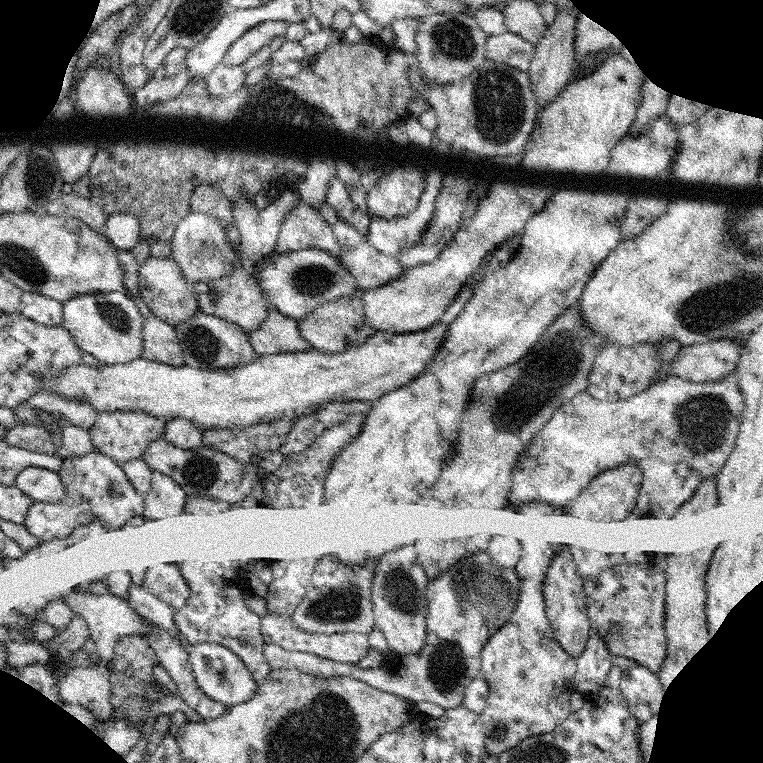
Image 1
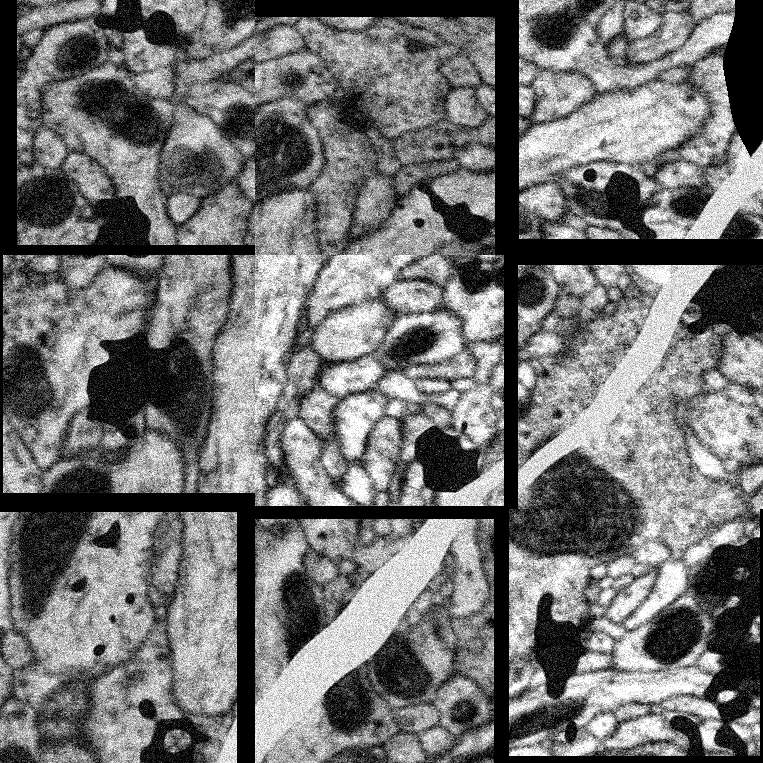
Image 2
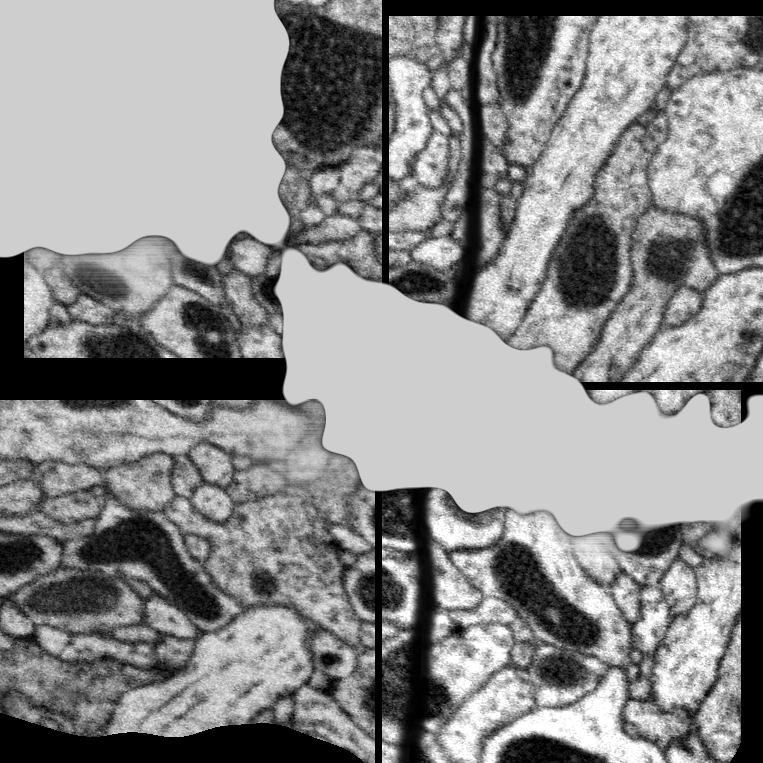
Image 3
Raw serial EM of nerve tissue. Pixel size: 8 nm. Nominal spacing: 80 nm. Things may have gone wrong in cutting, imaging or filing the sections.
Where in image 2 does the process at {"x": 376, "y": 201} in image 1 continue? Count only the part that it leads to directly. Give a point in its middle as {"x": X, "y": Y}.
{"x": 378, "y": 462}

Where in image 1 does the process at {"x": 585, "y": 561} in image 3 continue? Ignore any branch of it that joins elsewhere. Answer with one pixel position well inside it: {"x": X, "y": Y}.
{"x": 565, "y": 605}

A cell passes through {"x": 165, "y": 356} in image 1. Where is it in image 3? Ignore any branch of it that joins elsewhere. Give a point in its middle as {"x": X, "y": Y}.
{"x": 262, "y": 345}

